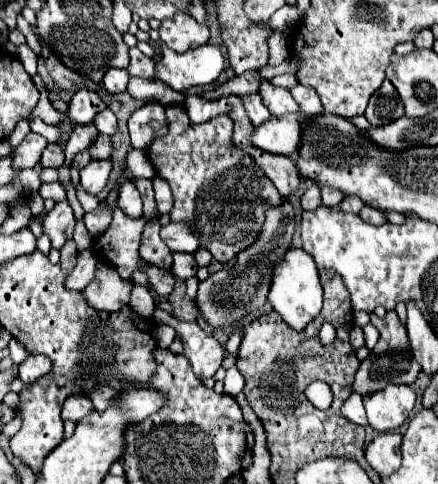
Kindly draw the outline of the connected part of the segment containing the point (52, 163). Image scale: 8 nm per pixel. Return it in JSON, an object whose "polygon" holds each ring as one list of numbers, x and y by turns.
{"polygon":[[47,144,47,148,41,154,41,166,43,168,59,168,65,164,65,154,59,144]]}

